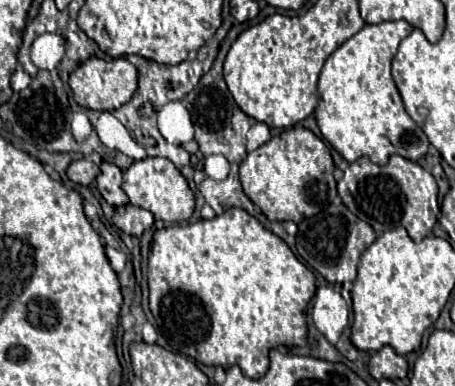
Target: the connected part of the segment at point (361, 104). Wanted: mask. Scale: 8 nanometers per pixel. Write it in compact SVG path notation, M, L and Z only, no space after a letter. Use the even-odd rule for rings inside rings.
M406 20L366 24L324 62L318 80L320 102L314 110L314 118L322 136L348 162L368 156L372 162L382 166L392 154L416 162L428 152L430 142L422 128L406 114L390 74L390 62L402 38L410 32L412 26Z

